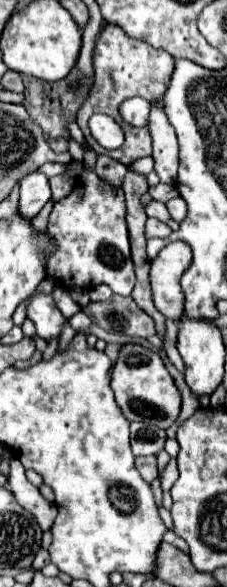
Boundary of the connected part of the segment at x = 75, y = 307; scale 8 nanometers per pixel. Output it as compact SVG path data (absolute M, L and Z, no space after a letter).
M57 286L55 292L53 292L53 298L55 298L57 308L65 314L65 318L71 318L73 314L77 314L77 312L81 310L81 306L71 300L71 296L69 296L67 290L65 290L65 286Z

